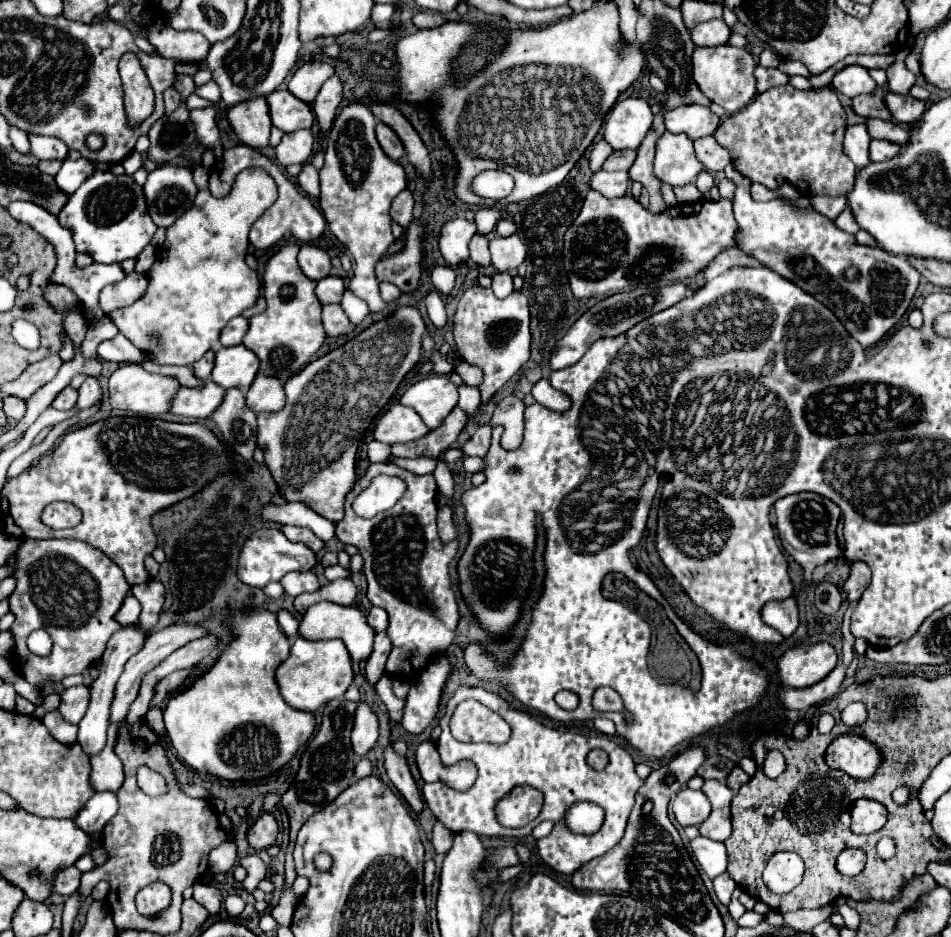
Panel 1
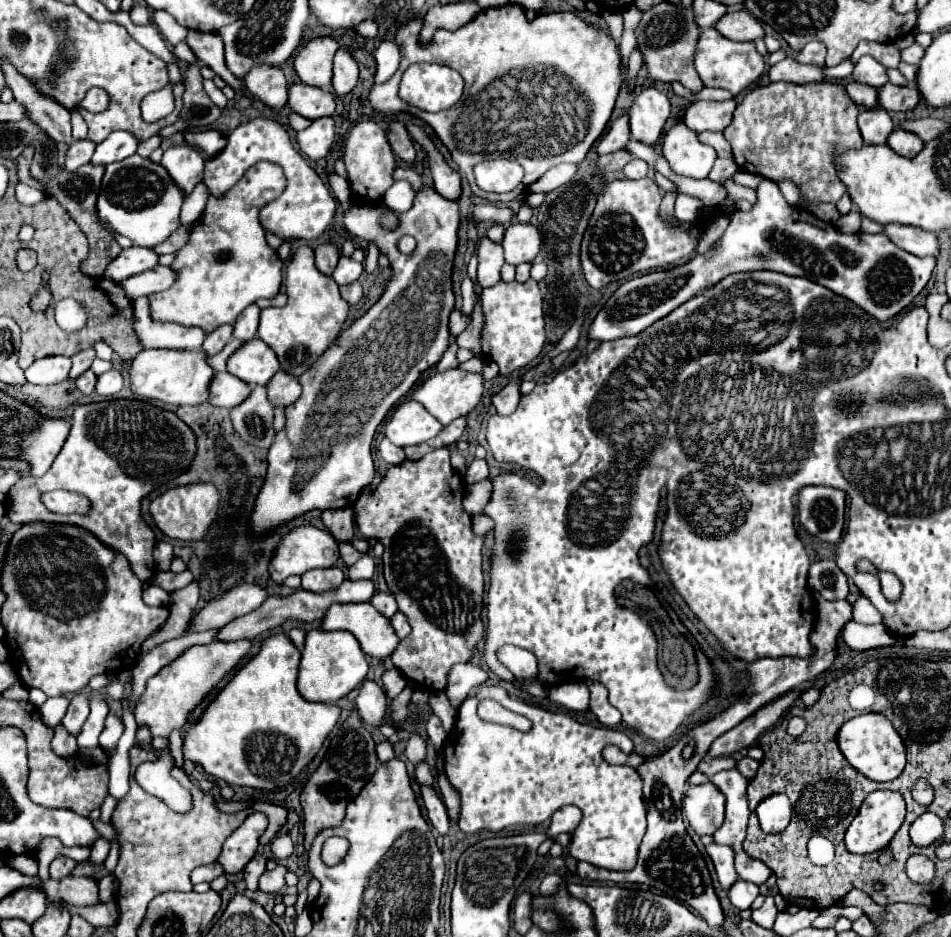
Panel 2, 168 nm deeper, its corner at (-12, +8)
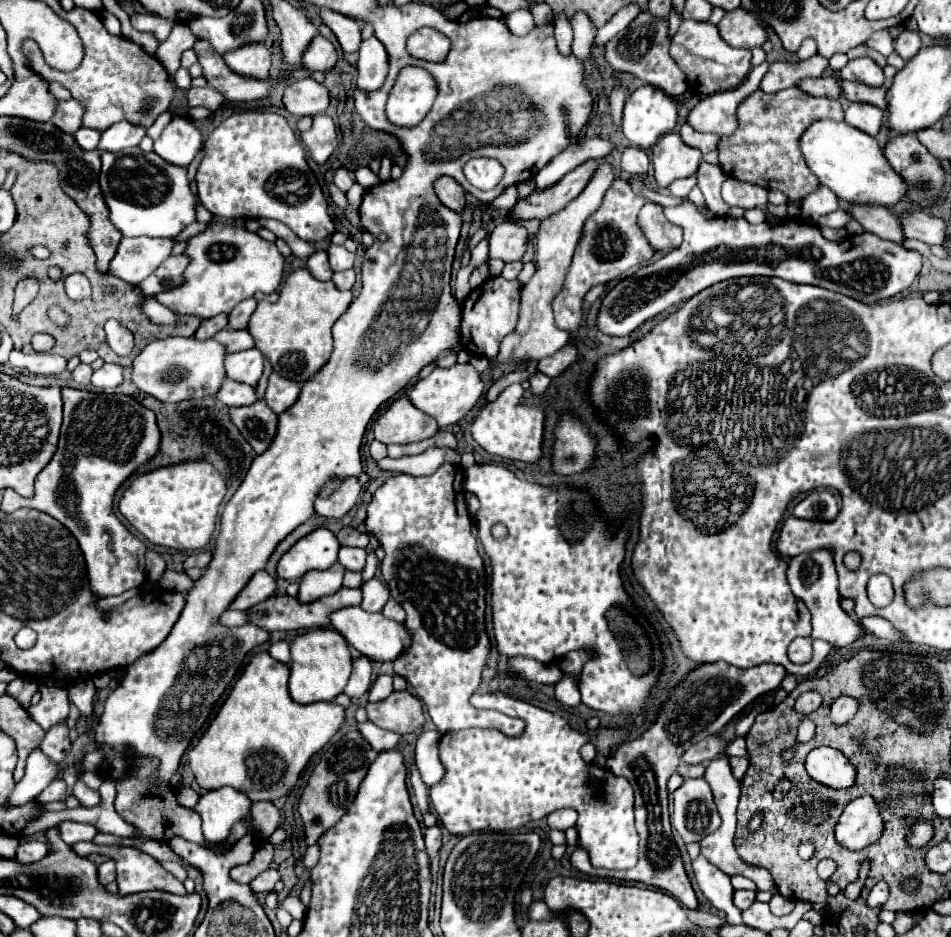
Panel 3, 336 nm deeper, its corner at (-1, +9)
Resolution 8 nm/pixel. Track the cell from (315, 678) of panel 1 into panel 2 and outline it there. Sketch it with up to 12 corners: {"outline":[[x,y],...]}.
{"outline":[[350,631],[306,635],[298,691],[334,703],[368,673]]}

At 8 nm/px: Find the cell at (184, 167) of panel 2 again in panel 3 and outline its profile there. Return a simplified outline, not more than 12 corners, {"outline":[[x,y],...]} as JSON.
{"outline":[[169,108],[171,124],[155,152],[175,166],[189,166],[201,132],[185,110]]}

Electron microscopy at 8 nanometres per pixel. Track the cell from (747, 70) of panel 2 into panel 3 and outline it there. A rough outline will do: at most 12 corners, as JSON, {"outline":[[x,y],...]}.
{"outline":[[683,20],[671,58],[689,90],[737,88],[751,50],[733,48],[711,22]]}

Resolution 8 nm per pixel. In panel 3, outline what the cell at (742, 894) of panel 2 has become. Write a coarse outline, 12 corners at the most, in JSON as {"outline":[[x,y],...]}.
{"outline":[[737,890],[733,902],[747,910],[755,902],[755,892]]}

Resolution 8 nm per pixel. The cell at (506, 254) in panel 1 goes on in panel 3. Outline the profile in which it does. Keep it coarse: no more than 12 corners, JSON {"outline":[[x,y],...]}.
{"outline":[[501,222],[489,234],[489,258],[521,260],[527,230]]}

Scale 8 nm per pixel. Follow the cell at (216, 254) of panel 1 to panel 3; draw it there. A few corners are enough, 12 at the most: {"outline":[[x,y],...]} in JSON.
{"outline":[[241,220],[189,240],[187,282],[157,294],[177,314],[229,314],[275,292],[285,256]]}

